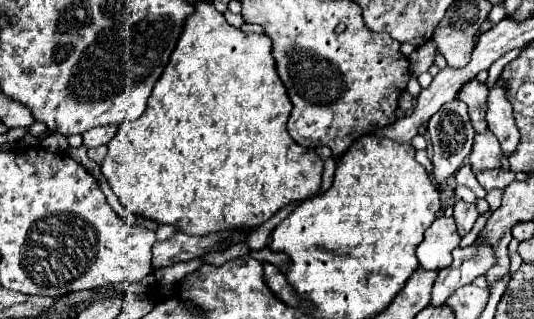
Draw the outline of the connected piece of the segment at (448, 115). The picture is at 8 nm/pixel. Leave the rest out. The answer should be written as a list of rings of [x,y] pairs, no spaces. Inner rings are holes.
[[[450,101],[446,105],[442,105],[442,109],[428,121],[428,135],[432,141],[432,175],[436,179],[436,189],[444,191],[446,181],[460,169],[464,157],[470,155],[472,151],[472,137],[474,137],[474,129],[470,125],[468,119],[468,111],[466,111],[466,103],[462,101]]]

